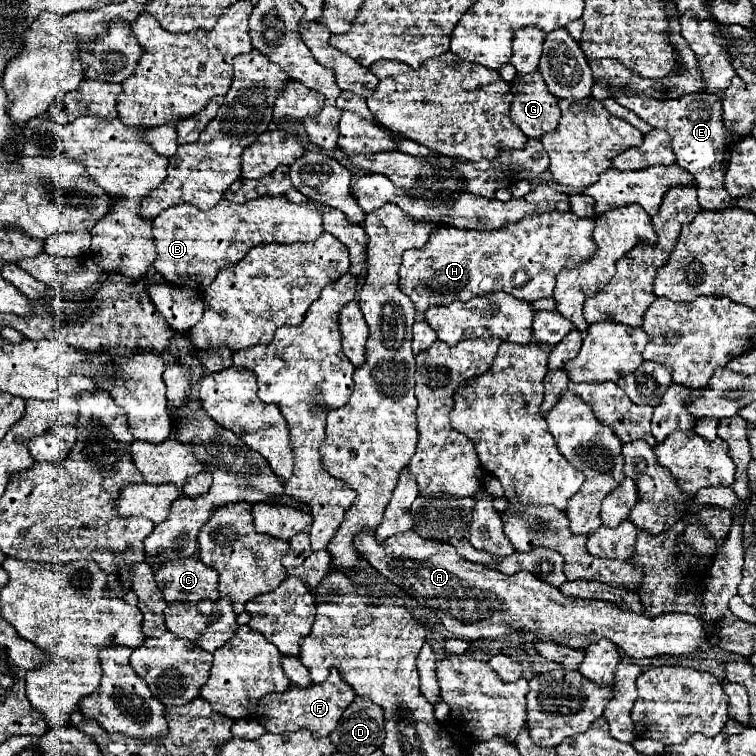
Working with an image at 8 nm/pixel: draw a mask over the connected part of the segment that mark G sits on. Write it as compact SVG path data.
M539 71L529 75L517 75L511 81L511 93L511 119L529 139L541 139L545 133L557 129L557 99L547 91L547 85Z

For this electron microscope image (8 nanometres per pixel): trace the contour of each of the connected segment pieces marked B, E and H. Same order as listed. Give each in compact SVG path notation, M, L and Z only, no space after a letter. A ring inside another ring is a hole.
M259 197L237 205L227 199L219 201L209 211L199 211L193 205L175 205L161 211L153 219L153 235L157 259L153 267L173 285L205 291L221 269L239 263L251 247L263 243L299 243L313 241L323 233L321 209L313 201L289 203L281 197Z
M595 79L591 95L599 101L615 97L619 105L635 111L643 121L647 121L655 129L665 129L671 135L671 147L677 157L677 165L681 165L691 175L695 175L698 202L703 211L717 211L717 209L723 211L735 207L735 199L723 187L723 179L727 173L731 147L735 147L739 139L729 139L727 127L723 127L723 109L719 95L693 93L693 95L683 95L679 99L655 99L651 95L623 91L619 87L611 89L607 79Z
M571 211L525 216L520 222L505 224L499 231L461 231L455 227L441 227L431 233L421 249L409 249L403 253L399 289L411 297L415 309L421 313L433 305L449 305L455 299L469 301L473 295L495 291L505 291L521 301L533 303L541 297L553 295L559 271L579 267L585 259L593 257L597 251L597 245L591 239L593 229L593 219L581 219ZM519 269L529 275L529 281L513 281Z

